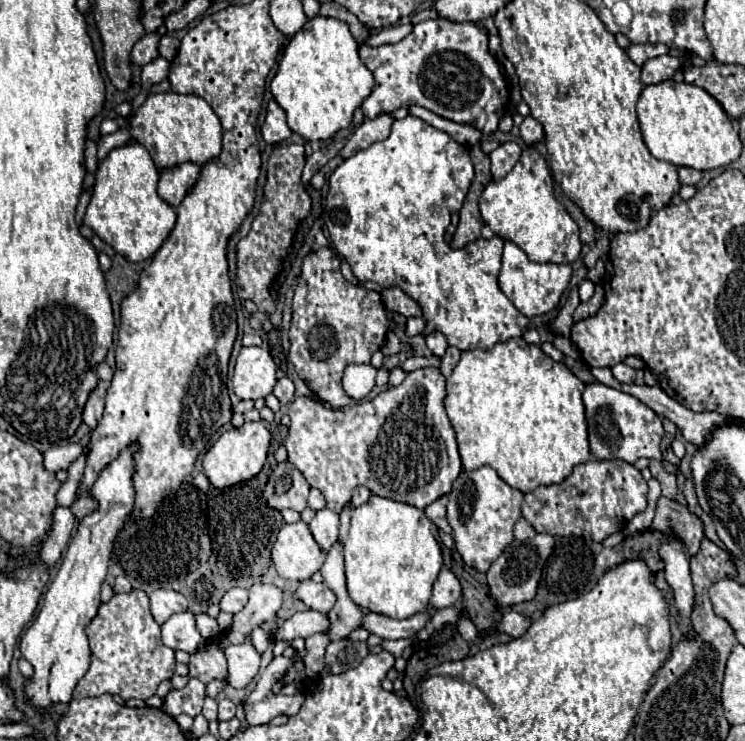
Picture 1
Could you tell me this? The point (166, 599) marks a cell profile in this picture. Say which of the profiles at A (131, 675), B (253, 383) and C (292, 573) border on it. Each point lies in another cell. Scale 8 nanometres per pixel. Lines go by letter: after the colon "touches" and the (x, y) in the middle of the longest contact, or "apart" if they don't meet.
A: touches (151, 612)
B: apart
C: apart

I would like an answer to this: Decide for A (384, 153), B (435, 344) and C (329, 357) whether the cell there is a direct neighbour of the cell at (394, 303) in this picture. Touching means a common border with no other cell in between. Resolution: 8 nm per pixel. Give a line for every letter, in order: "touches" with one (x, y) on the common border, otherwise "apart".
A: touches (408, 295)
B: apart
C: touches (384, 303)

